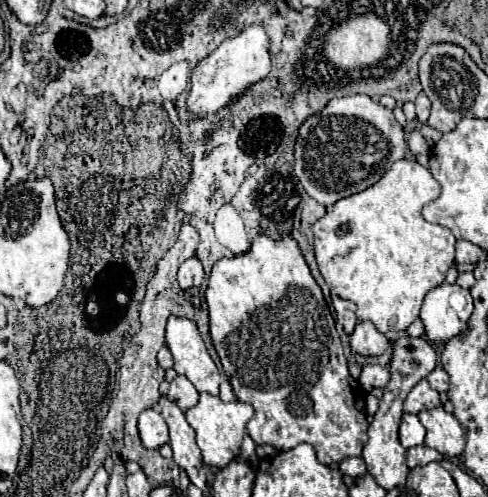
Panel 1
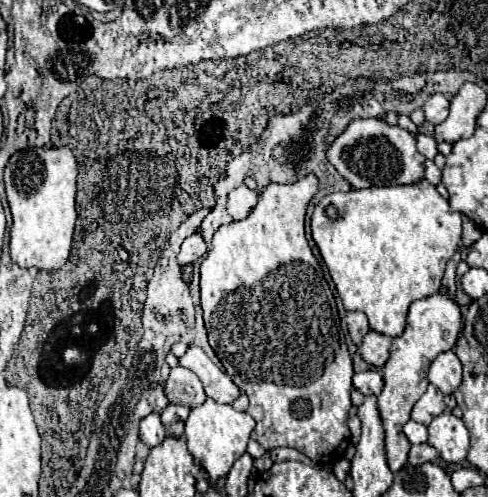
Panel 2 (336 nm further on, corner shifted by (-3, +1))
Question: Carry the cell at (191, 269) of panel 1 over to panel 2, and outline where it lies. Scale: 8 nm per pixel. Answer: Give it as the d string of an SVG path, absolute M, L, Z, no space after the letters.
M191 234L183 240L181 244L181 252L179 252L179 264L187 266L193 264L195 260L199 260L203 254L207 252L207 244L199 234Z

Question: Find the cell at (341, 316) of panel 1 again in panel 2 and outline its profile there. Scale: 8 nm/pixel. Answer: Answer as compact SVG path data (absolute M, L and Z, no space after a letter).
M347 312L347 328L349 328L351 340L359 346L361 340L363 340L363 336L369 332L367 316L363 312Z

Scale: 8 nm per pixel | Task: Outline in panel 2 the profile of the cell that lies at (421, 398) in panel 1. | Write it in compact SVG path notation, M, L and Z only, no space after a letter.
M429 384L427 392L415 402L413 410L411 410L411 420L419 422L419 424L431 424L431 420L435 416L439 416L445 410L445 402L443 402L443 394Z

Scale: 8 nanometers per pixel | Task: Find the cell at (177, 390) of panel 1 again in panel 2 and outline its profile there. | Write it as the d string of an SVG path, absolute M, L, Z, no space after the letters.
M177 366L171 370L169 378L165 380L165 396L171 404L181 404L187 408L199 406L207 398L203 392L201 380L183 366Z

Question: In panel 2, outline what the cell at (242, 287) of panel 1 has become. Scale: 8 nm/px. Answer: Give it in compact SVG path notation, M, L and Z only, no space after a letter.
M315 176L285 186L269 184L245 220L219 228L201 262L201 308L213 352L231 380L249 396L247 414L257 422L255 440L265 450L289 446L319 464L333 464L343 458L351 440L347 418L353 366L339 336L333 292L305 238L305 212L315 194Z

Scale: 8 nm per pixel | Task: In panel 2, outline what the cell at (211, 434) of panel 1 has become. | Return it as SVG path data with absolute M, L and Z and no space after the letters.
M207 398L201 406L191 408L191 414L185 422L185 442L189 454L199 462L211 480L227 476L231 466L239 456L245 454L247 442L255 428L255 420L247 412L237 412L229 404L219 404Z

